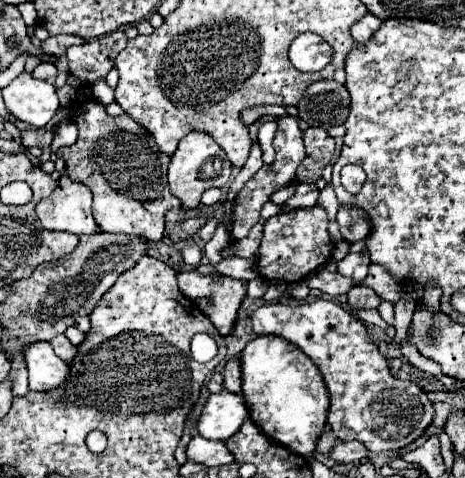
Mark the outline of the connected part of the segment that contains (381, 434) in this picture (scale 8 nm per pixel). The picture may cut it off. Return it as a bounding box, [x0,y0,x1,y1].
[250,298,434,456]

